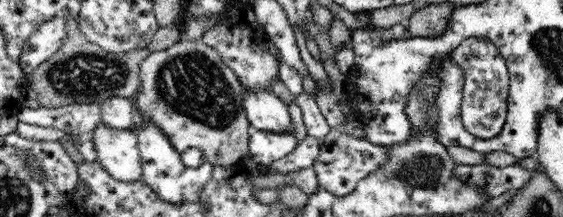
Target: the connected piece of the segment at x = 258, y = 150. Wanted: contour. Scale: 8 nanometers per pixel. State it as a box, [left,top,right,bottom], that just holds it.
[248,126,296,163]

